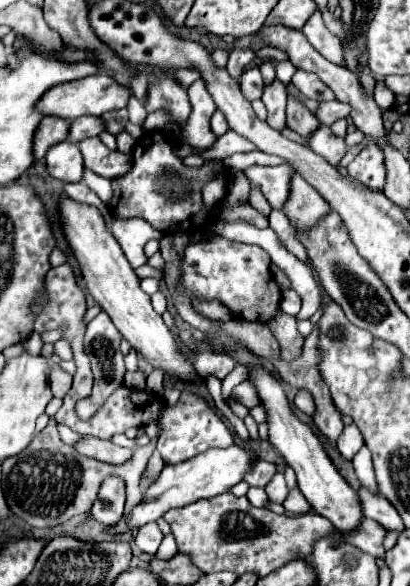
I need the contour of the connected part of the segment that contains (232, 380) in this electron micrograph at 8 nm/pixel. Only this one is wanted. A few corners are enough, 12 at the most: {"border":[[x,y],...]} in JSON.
{"border":[[245,365],[235,369],[223,379],[223,397],[245,379],[249,369]]}

